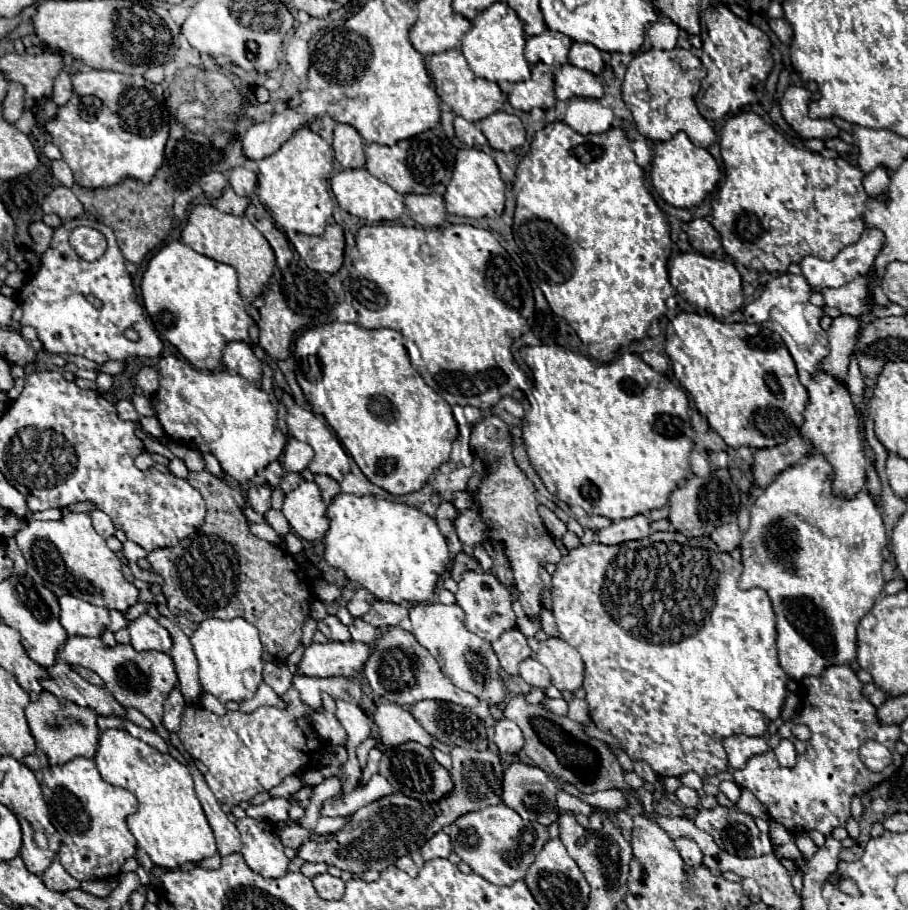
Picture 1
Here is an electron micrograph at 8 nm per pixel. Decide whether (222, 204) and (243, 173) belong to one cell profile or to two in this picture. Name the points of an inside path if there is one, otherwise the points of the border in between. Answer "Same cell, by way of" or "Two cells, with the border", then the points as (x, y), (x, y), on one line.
Two cells, with the border (228, 185), (231, 185), (231, 188), (233, 188), (235, 194), (238, 194), (239, 196), (253, 198)

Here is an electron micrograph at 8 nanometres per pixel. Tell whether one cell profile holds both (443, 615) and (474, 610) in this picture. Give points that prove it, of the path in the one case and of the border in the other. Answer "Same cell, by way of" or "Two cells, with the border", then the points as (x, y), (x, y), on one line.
Two cells, with the border (456, 603), (465, 612), (464, 623), (467, 630), (491, 643)

